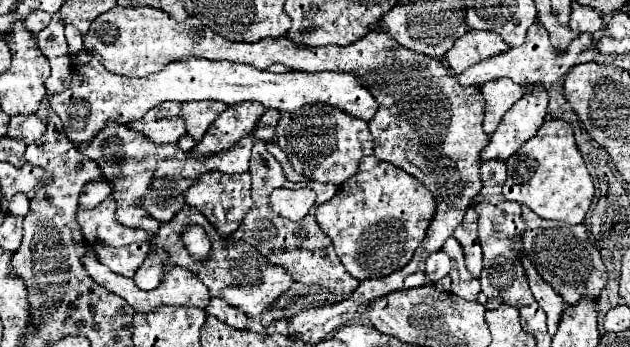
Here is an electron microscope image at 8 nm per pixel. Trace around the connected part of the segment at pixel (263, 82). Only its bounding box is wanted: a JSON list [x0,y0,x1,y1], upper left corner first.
[50,57,378,147]

